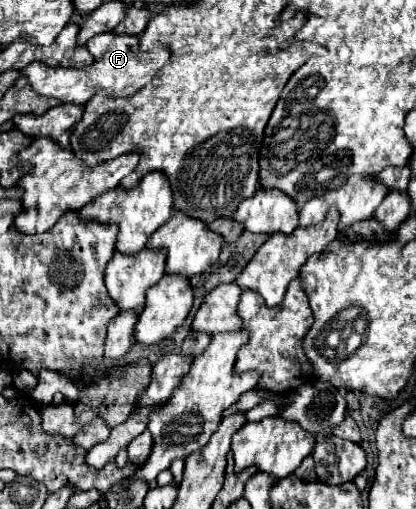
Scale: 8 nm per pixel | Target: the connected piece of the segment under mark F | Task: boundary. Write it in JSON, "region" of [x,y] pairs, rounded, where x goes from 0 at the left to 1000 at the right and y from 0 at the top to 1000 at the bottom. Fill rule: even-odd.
{"region":[[[248,65],[228,69],[219,81],[209,81],[214,104],[228,112],[228,120],[214,132],[200,136],[151,136],[151,132],[113,132],[94,120],[79,120],[70,132],[55,136],[55,151],[65,151],[75,175],[84,183],[99,183],[103,191],[127,191],[142,202],[180,202],[200,206],[238,179],[257,179],[262,191],[315,191],[339,171],[349,171],[373,143],[406,120],[406,100],[392,92],[373,92],[368,100],[334,104],[334,77],[320,69],[276,69],[276,65]]]}

